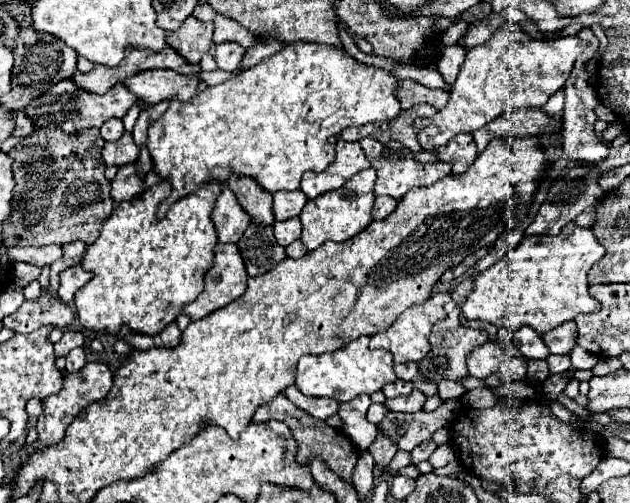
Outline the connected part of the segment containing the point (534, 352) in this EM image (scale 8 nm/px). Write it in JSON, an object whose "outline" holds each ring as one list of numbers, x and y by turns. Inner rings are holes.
{"outline":[[520,327,516,333,514,333,514,345,520,349,520,353,528,359,546,359,548,357,548,347,542,343,540,335,530,329,530,327]]}

